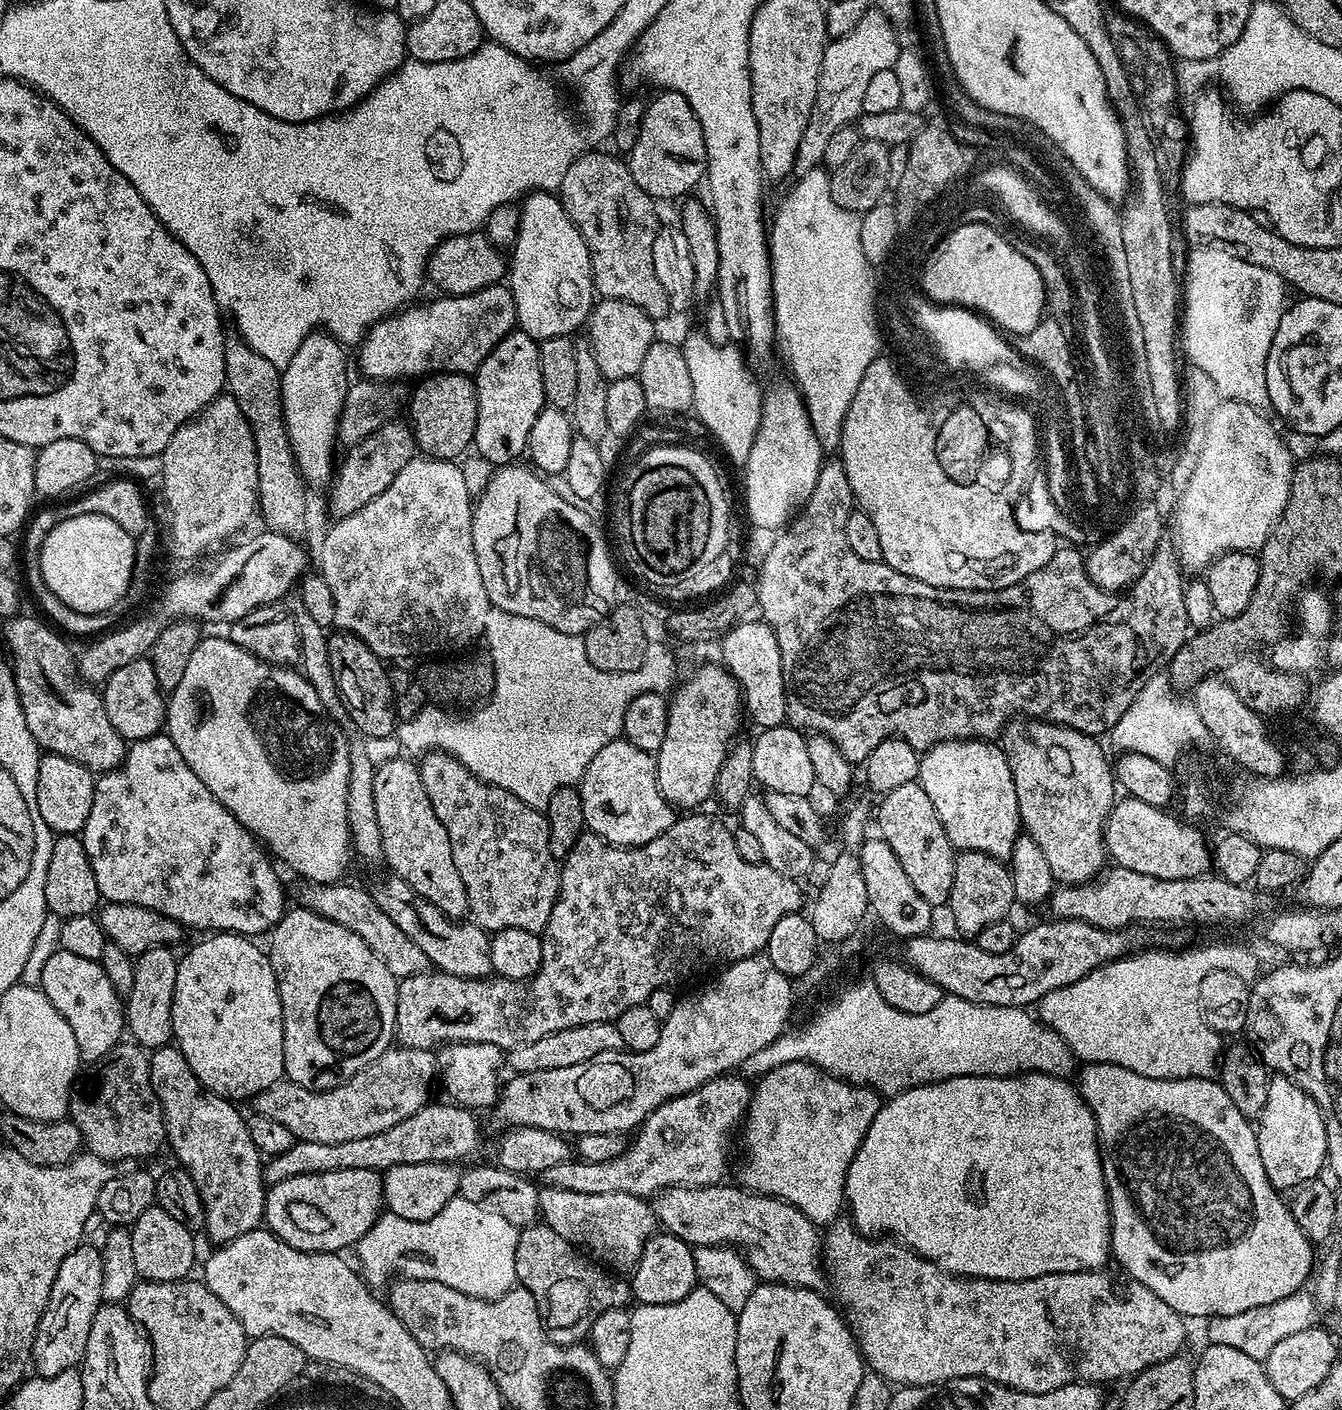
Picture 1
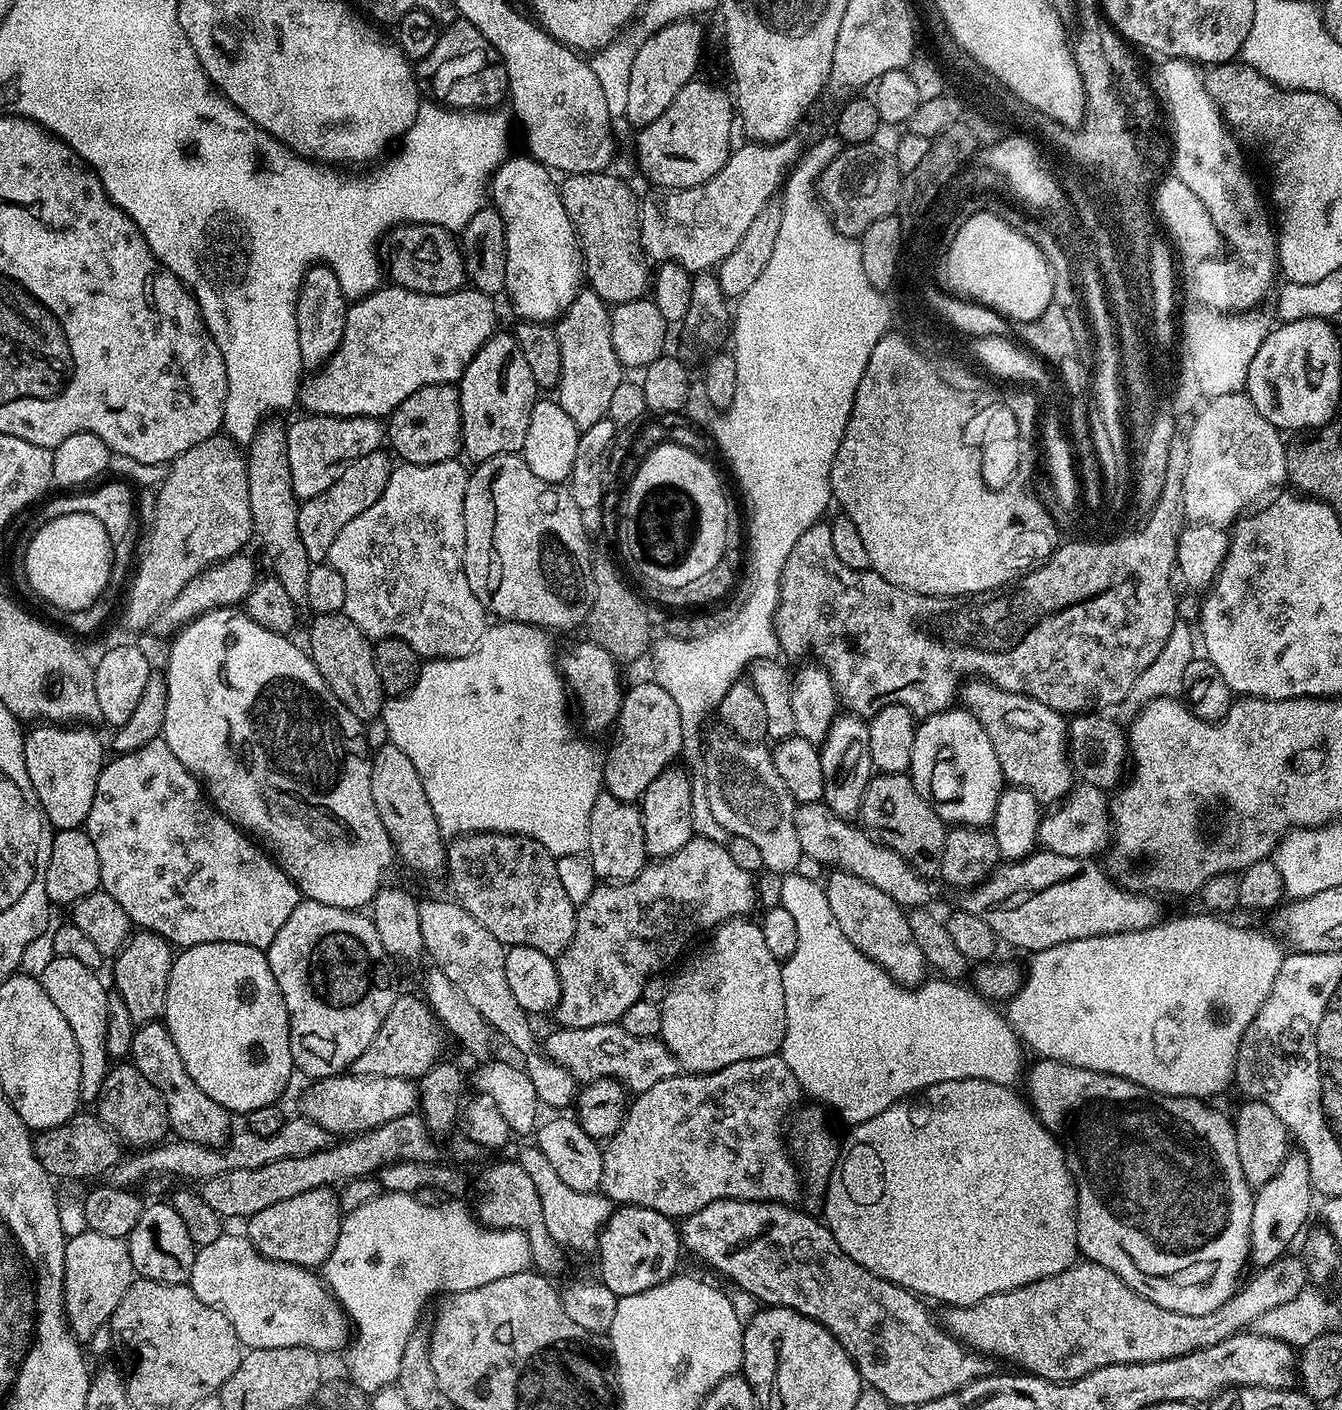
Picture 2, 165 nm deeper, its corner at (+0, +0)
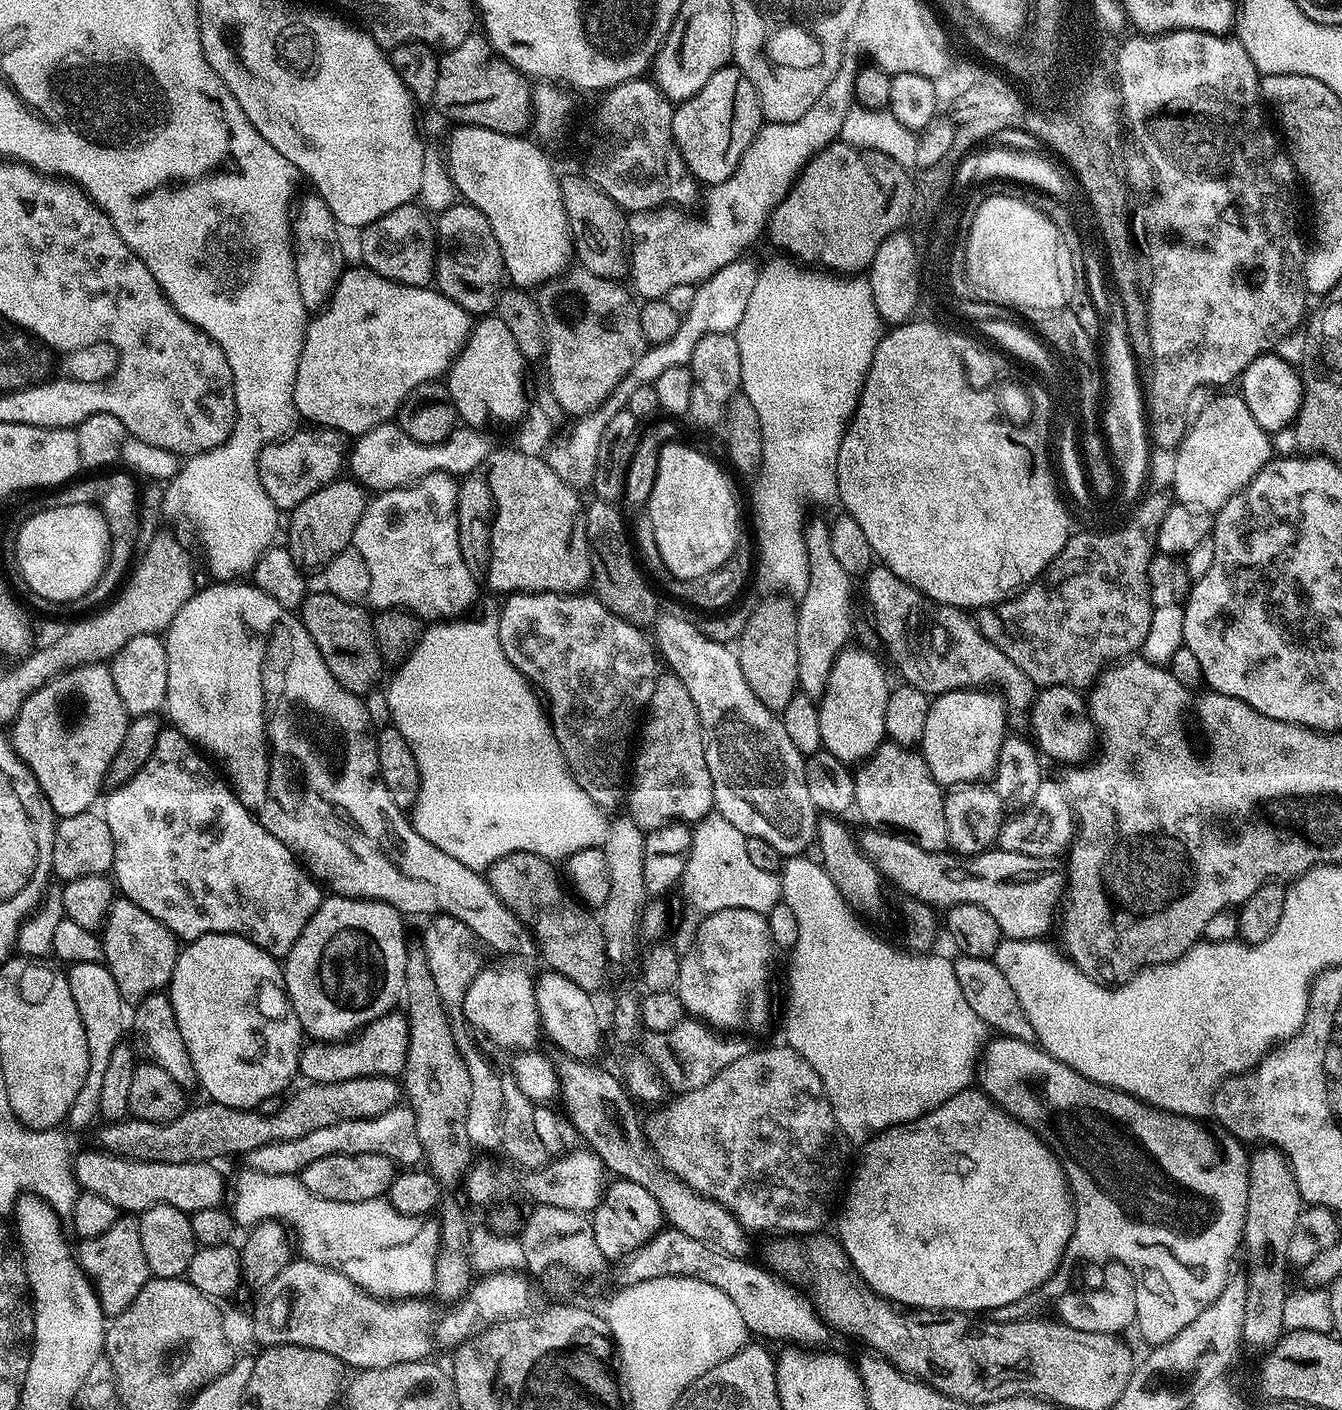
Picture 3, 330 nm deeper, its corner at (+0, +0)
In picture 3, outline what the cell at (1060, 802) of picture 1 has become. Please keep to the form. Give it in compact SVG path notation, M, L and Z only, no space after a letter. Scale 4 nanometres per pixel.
M873 566L862 583L868 591L868 604L872 607L876 630L888 647L903 683L922 690L930 698L973 686L995 686L1009 713L1027 713L1031 709L1038 685L1026 678L1026 674L1022 674L1022 670L1018 670L994 642L981 634L975 619L967 611L931 600L883 566Z

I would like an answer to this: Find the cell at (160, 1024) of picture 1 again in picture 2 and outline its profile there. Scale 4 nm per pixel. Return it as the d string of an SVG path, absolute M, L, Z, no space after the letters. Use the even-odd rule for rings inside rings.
M140 930L125 943L115 957L115 991L120 992L122 1000L129 1010L129 1016L136 1026L159 1021L164 1014L168 979L174 959L173 945L169 944L157 932ZM136 936L136 937L135 937Z

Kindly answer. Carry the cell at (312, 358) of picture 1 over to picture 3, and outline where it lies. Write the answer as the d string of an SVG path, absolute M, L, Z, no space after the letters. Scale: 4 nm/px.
M311 198L295 211L292 226L292 253L296 271L296 296L298 304L316 314L332 299L332 292L338 286L346 267L344 244L340 241L342 229L334 214L319 198Z

